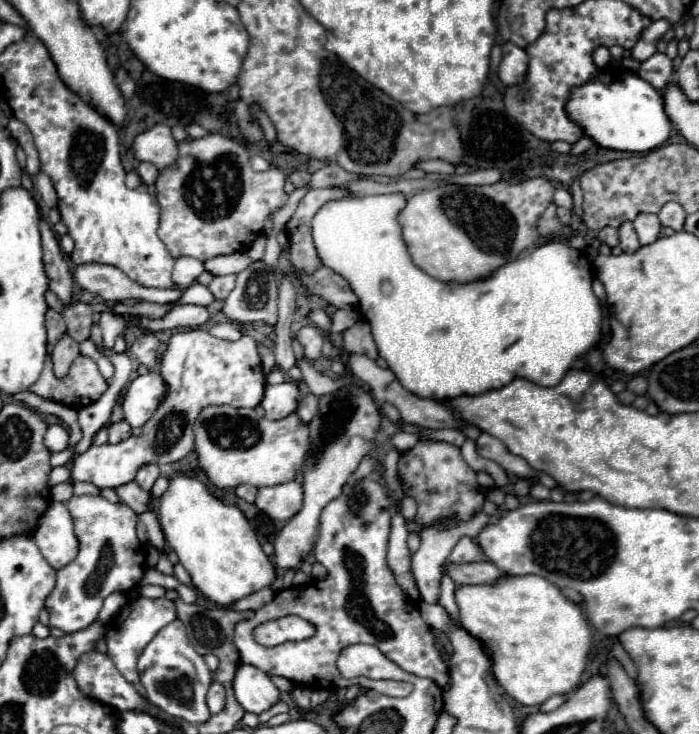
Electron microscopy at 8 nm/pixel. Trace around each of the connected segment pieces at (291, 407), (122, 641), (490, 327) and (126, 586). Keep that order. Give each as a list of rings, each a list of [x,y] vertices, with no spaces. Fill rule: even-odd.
[[[287,381],[281,385],[269,385],[265,389],[261,407],[263,407],[267,419],[283,419],[297,409],[297,401],[299,401],[297,383]]]
[[[137,597],[131,599],[121,613],[107,623],[107,631],[105,631],[105,643],[107,643],[107,655],[111,657],[111,661],[115,663],[115,667],[119,669],[119,673],[131,681],[131,683],[139,683],[139,671],[137,671],[137,659],[141,655],[141,651],[145,649],[145,645],[171,621],[175,621],[175,601],[169,601],[165,597],[161,599],[147,599],[147,597]]]
[[[403,193],[355,195],[355,197],[335,199],[335,201],[329,201],[327,205],[323,205],[319,209],[319,213],[313,217],[311,231],[313,231],[313,243],[315,243],[315,249],[319,253],[319,259],[323,261],[325,267],[339,273],[351,285],[353,293],[359,297],[359,313],[363,315],[363,319],[371,327],[379,357],[383,357],[387,361],[389,369],[395,373],[399,383],[409,393],[415,393],[417,397],[433,399],[433,401],[441,403],[445,399],[453,399],[453,397],[461,397],[461,395],[479,395],[479,393],[485,393],[491,389],[501,389],[503,385],[511,383],[515,377],[523,377],[535,385],[551,387],[563,379],[563,375],[569,371],[569,367],[579,357],[583,357],[591,347],[595,347],[599,343],[599,339],[601,339],[601,305],[599,305],[599,299],[595,297],[595,293],[591,289],[593,265],[589,263],[587,257],[581,259],[581,251],[577,251],[573,247],[537,247],[531,253],[523,255],[523,259],[517,259],[513,263],[499,267],[485,281],[473,281],[473,283],[465,283],[465,285],[443,283],[443,281],[437,281],[431,275],[423,273],[417,265],[413,265],[411,255],[407,253],[407,245],[405,245],[403,235],[401,235],[401,225],[399,225],[399,211],[403,211],[403,205],[407,205],[407,195],[403,195]],[[519,341],[525,341],[525,347],[513,347]]]
[[[73,495],[67,503],[73,517],[75,537],[79,541],[77,557],[57,571],[55,589],[45,599],[45,609],[49,611],[49,625],[61,629],[63,633],[75,633],[89,627],[103,605],[103,599],[115,591],[131,591],[143,577],[145,551],[135,535],[137,513],[123,503],[109,503],[105,497],[97,495]],[[105,565],[103,579],[95,577]]]

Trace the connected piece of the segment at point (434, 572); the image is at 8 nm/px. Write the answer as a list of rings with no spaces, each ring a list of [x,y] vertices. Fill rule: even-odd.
[[[479,513],[477,517],[473,517],[471,521],[457,521],[457,523],[449,523],[447,529],[441,529],[439,525],[435,527],[425,527],[421,529],[421,547],[419,551],[413,555],[413,563],[411,563],[411,569],[413,569],[413,577],[415,577],[415,583],[419,587],[419,593],[421,593],[421,599],[425,603],[437,603],[439,601],[439,585],[441,585],[441,565],[447,561],[451,549],[455,547],[455,543],[459,541],[459,537],[463,535],[471,535],[475,537],[479,533],[479,529],[483,529],[483,525],[489,523],[489,515],[487,513]]]

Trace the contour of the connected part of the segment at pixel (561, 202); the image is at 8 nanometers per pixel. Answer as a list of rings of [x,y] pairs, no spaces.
[[[559,187],[559,189],[555,191],[553,203],[555,203],[557,207],[565,207],[565,209],[571,209],[571,207],[573,207],[573,199],[571,199],[571,193],[569,193],[567,189]]]

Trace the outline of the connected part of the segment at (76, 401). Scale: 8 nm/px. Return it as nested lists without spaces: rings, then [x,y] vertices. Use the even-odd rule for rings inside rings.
[[[47,355],[45,369],[39,381],[31,385],[31,391],[37,393],[39,397],[53,399],[57,403],[65,403],[73,407],[85,407],[87,403],[97,401],[107,391],[107,383],[99,373],[97,363],[85,355],[79,355],[73,361],[67,377],[63,379],[57,379],[51,367],[53,363],[51,357]]]

